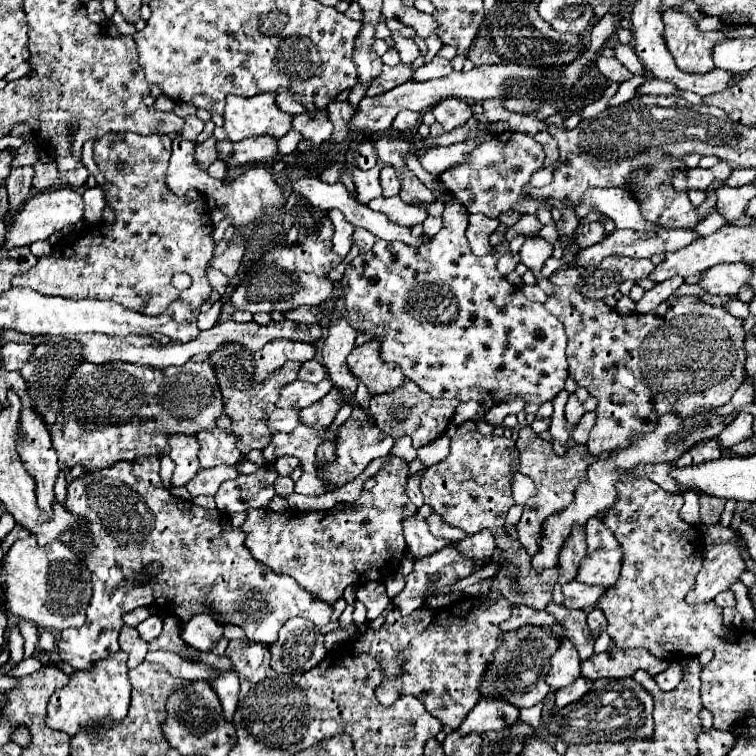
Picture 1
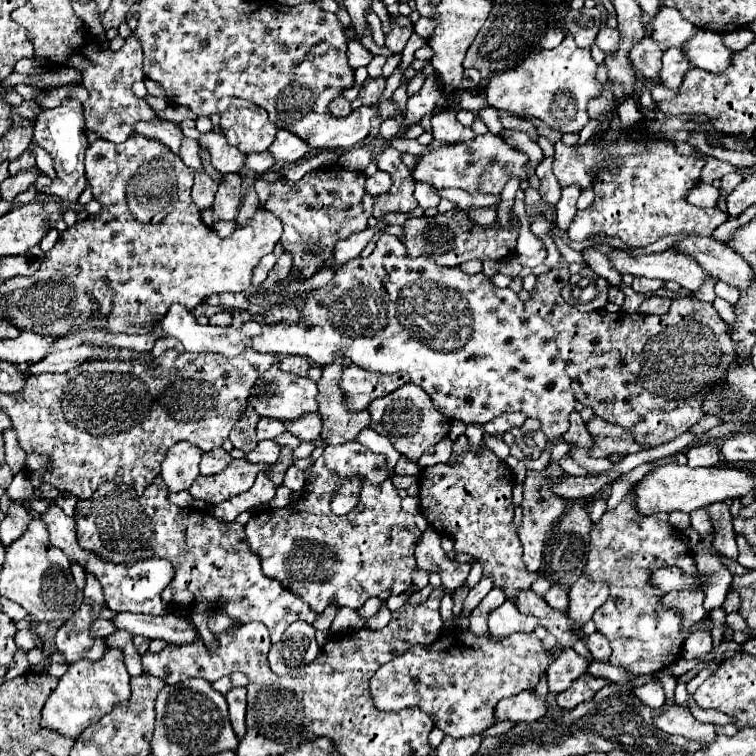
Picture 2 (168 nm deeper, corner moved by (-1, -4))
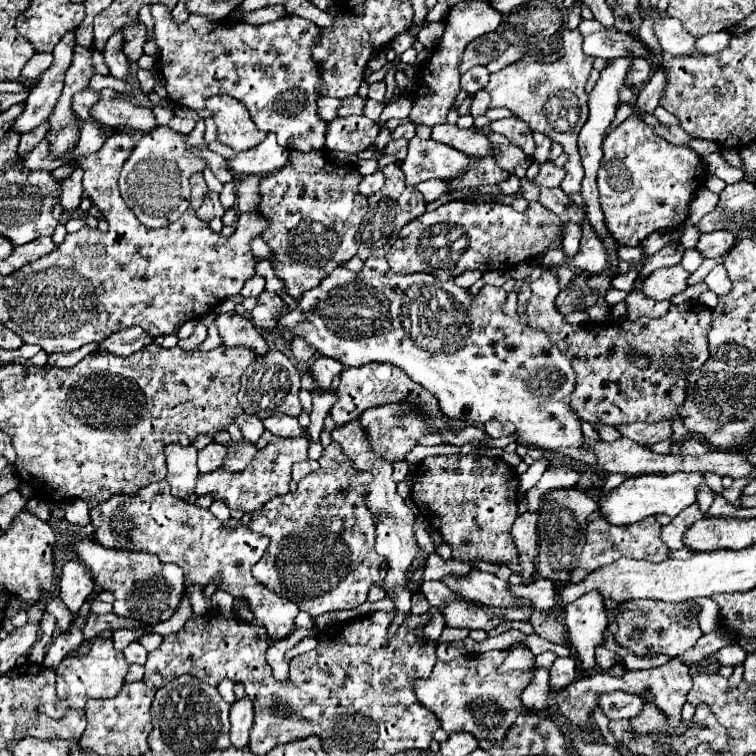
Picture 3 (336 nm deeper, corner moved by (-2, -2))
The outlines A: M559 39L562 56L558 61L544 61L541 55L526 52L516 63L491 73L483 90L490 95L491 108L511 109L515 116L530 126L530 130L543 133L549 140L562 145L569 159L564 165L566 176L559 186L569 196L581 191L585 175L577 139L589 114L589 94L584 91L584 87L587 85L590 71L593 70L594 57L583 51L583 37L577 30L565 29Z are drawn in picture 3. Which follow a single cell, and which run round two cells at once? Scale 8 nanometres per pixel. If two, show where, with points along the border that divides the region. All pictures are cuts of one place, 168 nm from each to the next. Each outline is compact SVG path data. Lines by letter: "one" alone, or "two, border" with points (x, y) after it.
A: one

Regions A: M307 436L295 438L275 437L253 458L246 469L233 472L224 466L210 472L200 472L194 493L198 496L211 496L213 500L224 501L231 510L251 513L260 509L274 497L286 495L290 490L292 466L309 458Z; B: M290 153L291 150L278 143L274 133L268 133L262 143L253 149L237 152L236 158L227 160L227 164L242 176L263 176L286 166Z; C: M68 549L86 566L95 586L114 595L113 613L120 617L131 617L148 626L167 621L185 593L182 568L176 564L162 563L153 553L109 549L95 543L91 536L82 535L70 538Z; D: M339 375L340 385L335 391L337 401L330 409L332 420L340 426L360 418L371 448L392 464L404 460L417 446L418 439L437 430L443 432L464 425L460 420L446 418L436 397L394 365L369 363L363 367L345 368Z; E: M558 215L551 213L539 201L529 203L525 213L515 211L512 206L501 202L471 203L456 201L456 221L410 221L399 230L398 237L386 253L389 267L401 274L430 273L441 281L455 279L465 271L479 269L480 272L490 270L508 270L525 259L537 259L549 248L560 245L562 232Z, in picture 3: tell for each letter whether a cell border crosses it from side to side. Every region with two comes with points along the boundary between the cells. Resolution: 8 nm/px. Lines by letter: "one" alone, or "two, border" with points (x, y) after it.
A: one
B: one
C: one
D: two, border (360, 417), (370, 406), (407, 398), (423, 406), (429, 416), (429, 425), (433, 431)
E: one

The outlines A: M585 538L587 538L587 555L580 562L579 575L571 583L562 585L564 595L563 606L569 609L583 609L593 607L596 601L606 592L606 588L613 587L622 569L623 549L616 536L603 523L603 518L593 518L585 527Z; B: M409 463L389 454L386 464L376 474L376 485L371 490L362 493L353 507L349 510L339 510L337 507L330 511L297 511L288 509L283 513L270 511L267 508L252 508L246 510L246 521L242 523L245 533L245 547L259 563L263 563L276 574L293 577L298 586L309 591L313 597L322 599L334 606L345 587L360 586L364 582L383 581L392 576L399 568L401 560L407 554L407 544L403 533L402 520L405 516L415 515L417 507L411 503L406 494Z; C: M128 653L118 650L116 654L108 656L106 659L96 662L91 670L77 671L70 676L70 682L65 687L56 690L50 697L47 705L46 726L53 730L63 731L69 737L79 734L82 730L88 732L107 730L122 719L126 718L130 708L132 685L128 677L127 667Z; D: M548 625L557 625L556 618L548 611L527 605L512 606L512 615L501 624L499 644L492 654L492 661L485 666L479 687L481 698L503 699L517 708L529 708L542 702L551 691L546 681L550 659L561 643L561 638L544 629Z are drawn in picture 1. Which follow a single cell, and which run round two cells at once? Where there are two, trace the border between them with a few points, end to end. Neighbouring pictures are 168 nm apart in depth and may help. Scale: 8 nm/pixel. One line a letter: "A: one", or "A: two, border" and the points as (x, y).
A: two, border (576, 580), (589, 584), (600, 584), (605, 588)
B: one
C: one
D: two, border (543, 626), (529, 623), (501, 632)

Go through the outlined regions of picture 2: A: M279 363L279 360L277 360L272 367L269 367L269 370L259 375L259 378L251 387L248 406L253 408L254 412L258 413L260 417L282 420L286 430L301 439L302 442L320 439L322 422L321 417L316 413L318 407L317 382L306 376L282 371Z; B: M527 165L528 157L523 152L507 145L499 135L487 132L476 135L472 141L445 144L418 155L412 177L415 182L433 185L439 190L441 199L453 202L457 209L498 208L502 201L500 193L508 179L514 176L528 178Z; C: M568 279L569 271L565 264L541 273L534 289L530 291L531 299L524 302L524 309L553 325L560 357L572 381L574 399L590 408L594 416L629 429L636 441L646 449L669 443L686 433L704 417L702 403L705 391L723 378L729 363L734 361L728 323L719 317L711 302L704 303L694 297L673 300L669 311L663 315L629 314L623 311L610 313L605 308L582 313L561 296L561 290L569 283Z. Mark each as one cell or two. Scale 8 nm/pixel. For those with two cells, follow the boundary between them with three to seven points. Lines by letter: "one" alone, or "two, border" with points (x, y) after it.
A: two, border (315, 412), (309, 411), (301, 417), (282, 420)
B: two, border (438, 189), (456, 186), (472, 193), (491, 192), (499, 194)
C: one

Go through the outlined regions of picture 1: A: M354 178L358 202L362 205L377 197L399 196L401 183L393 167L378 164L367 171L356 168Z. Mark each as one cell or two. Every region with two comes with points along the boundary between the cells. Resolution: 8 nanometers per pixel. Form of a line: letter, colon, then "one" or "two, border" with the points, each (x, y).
A: two, border (382, 165), (379, 172), (381, 196)

